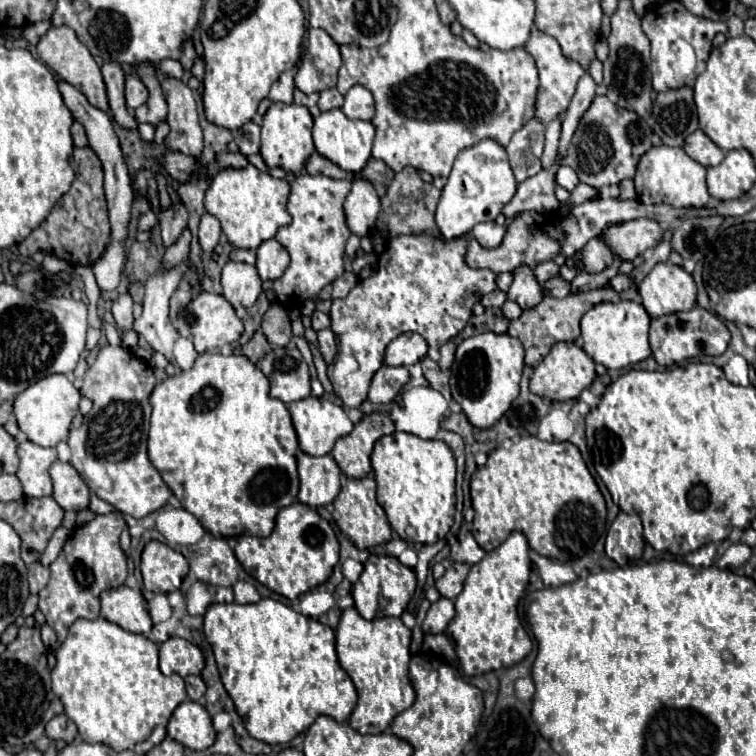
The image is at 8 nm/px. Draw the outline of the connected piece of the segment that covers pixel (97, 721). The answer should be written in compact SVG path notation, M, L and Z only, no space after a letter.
M97 618L97 620L77 620L69 628L69 636L57 650L57 664L51 670L53 692L63 702L65 714L77 724L79 736L89 744L107 744L113 750L135 750L137 754L147 754L167 736L167 722L173 710L187 700L185 682L179 674L165 676L159 670L157 644L141 634L123 630L121 626Z

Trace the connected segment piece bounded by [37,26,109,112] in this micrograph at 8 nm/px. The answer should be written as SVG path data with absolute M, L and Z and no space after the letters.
M67 26L49 28L49 32L37 44L37 54L51 70L57 72L57 76L61 80L65 80L71 86L75 86L77 90L81 90L87 96L87 100L91 102L91 106L95 106L103 112L109 112L109 102L107 102L107 92L105 92L103 78L101 78L101 70L99 70L97 62L93 60L93 56L89 54L89 50L77 40L77 36L71 28L67 28Z

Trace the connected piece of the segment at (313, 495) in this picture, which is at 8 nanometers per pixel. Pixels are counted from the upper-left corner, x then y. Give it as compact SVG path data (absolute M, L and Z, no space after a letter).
M297 452L299 466L299 500L311 508L319 508L331 504L335 494L339 494L341 486L341 468L337 466L331 454L327 456L309 456L305 452Z

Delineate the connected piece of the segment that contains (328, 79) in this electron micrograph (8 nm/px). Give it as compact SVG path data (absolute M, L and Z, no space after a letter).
M309 28L295 86L305 94L335 88L339 66L341 54L335 40L321 28Z

